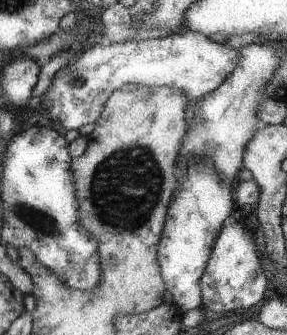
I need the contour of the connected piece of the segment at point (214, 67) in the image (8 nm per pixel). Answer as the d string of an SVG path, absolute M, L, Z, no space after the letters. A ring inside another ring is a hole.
M192 30L152 40L130 40L107 46L96 44L82 50L68 68L54 75L50 86L42 93L46 99L42 101L52 123L61 123L68 131L77 130L86 123L95 124L112 94L125 85L178 88L186 92L189 99L200 101L235 72L240 60L238 48Z

